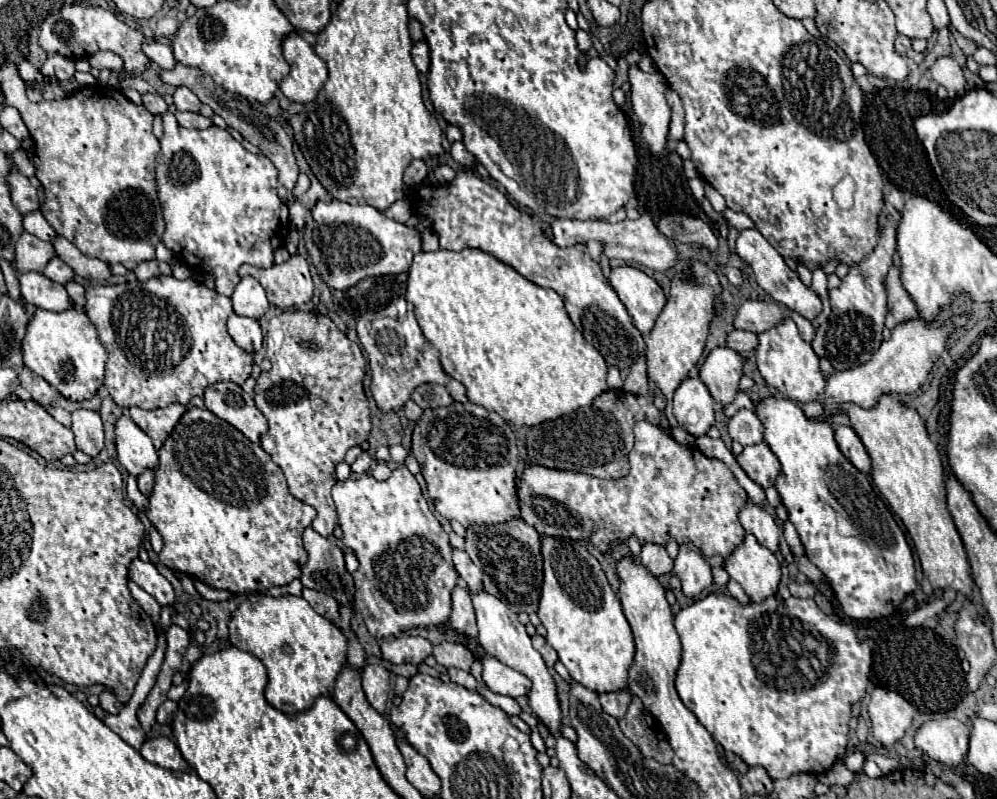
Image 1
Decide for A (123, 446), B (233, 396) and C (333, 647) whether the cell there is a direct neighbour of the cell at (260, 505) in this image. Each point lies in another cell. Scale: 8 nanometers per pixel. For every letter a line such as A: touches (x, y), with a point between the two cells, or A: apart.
A: touches (158, 459)
B: touches (232, 425)
C: touches (256, 591)

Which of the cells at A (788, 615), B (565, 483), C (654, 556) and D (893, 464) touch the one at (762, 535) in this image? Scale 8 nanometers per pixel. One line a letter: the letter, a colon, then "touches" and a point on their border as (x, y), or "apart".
A: apart
B: touches (738, 518)
C: apart
D: apart

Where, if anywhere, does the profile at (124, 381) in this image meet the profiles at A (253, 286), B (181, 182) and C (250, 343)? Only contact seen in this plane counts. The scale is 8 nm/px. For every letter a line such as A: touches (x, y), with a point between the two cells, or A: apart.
A: touches (232, 304)
B: touches (221, 293)
C: touches (234, 339)

